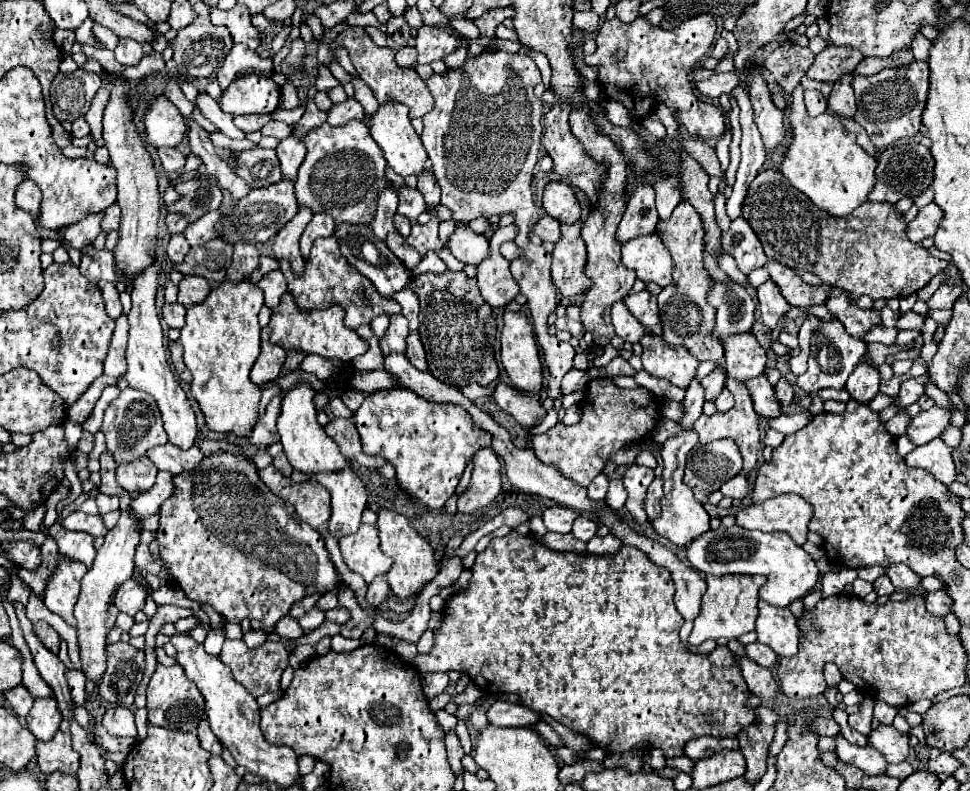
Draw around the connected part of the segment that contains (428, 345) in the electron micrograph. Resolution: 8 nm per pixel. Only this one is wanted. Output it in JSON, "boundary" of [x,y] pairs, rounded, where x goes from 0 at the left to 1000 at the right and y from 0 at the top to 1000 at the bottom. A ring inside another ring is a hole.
{"boundary":[[[459,343],[459,345],[434,345],[428,348],[426,355],[422,358],[422,365],[426,365],[426,370],[430,370],[432,375],[432,424],[434,424],[434,434],[438,439],[440,446],[440,461],[442,461],[442,472],[446,477],[451,477],[453,482],[459,482],[465,489],[479,489],[486,484],[494,484],[494,487],[504,487],[506,482],[510,482],[514,477],[514,464],[510,459],[508,451],[508,436],[510,436],[510,421],[512,421],[512,408],[508,401],[506,388],[498,381],[492,355],[484,353],[477,343],[467,345],[467,343]]]}

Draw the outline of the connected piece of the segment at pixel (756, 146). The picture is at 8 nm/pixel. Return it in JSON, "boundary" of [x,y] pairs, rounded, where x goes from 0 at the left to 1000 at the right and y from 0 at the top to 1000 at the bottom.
{"boundary":[[[756,85],[756,92],[760,92],[762,105],[760,105],[760,113],[754,115],[754,123],[760,128],[764,138],[762,148],[764,148],[766,173],[764,173],[764,206],[760,214],[756,244],[749,252],[749,269],[754,277],[760,277],[764,272],[764,254],[768,252],[770,236],[789,206],[789,183],[785,178],[780,158],[776,155],[776,135],[770,118],[770,90]]]}

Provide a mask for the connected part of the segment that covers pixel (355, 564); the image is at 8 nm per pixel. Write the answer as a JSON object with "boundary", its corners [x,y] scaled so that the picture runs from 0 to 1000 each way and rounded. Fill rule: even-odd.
{"boundary":[[[372,664],[368,674],[358,676],[349,684],[349,694],[358,717],[372,727],[376,737],[397,727],[403,719],[403,704],[391,694],[391,674],[387,664]]]}

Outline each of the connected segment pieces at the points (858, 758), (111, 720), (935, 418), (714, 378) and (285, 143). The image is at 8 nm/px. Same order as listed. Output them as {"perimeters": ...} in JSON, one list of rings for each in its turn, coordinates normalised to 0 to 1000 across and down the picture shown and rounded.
{"perimeters":[[[[861,929],[861,952],[863,957],[873,965],[873,967],[881,967],[888,975],[896,977],[896,980],[906,980],[912,975],[912,960],[908,952],[904,952],[904,947],[900,947],[898,942],[892,944],[884,944],[873,939],[867,929]]],[[[114,894],[106,904],[106,919],[119,932],[139,932],[141,919],[137,912],[137,899],[131,894]]],[[[960,515],[958,520],[949,520],[945,527],[939,530],[935,540],[935,552],[941,558],[941,563],[954,563],[956,558],[968,552],[974,540],[978,540],[980,522],[970,515]]],[[[737,466],[723,482],[723,487],[727,492],[727,507],[735,507],[747,492],[747,479],[749,479],[749,474],[743,472],[743,466]]],[[[296,173],[292,176],[288,183],[286,183],[286,198],[288,198],[288,206],[290,206],[290,216],[296,226],[304,226],[306,224],[306,216],[312,206],[312,198],[314,198],[314,181],[304,176],[304,173]]]]}

